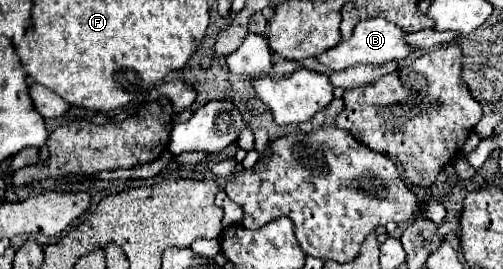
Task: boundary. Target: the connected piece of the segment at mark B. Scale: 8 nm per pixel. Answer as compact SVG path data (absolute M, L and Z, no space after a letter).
M385 18L363 20L355 26L355 32L349 40L339 42L329 52L323 52L321 56L317 56L317 60L331 70L343 70L343 68L349 68L349 66L355 66L355 64L377 64L377 66L381 66L381 64L387 64L391 60L403 60L415 50L413 46L409 46L405 42L405 36L407 34L397 24L387 22Z

